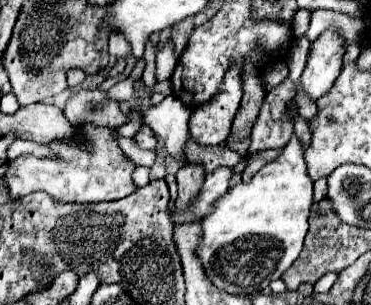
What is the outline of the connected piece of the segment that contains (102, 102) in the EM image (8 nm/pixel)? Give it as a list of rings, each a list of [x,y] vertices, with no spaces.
[[[81,89],[79,93],[71,95],[65,103],[65,117],[81,127],[81,125],[95,125],[107,129],[119,129],[131,119],[133,111],[123,113],[119,101],[109,99],[105,91],[99,89]]]

